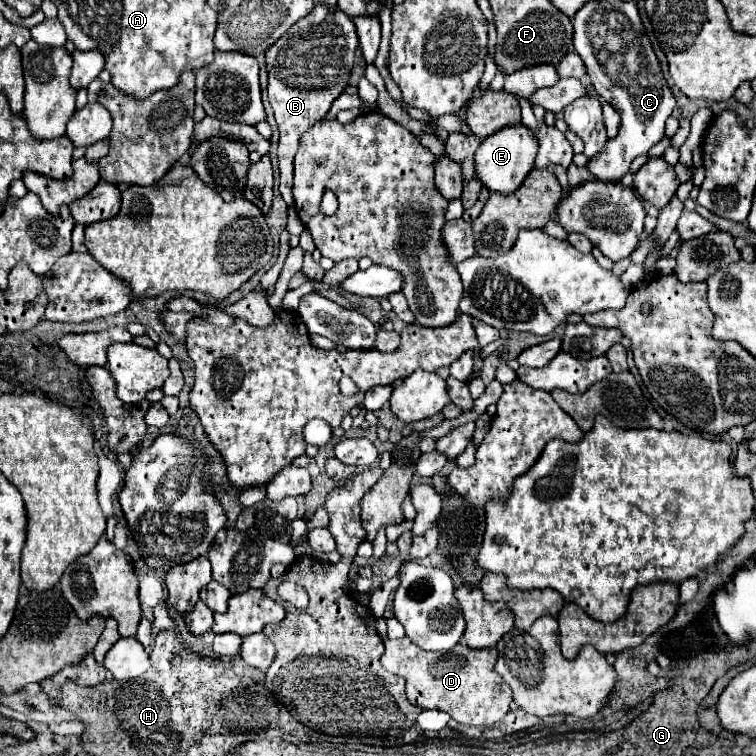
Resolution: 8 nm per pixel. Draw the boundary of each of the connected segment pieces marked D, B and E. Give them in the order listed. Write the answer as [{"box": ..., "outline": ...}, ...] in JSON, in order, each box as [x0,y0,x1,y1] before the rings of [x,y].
[{"box":[381,639,511,727],"outline":[[[387,639],[381,665],[403,677],[407,681],[405,695],[407,701],[423,709],[439,709],[449,713],[457,723],[463,725],[483,725],[489,727],[501,721],[511,703],[511,689],[503,683],[495,669],[497,651],[495,649],[467,649],[467,645],[455,645],[451,653],[423,651],[413,641]]]},{"box":[267,5,359,205],"outline":[[[315,5],[315,9],[299,19],[283,37],[279,37],[267,49],[267,73],[269,73],[269,103],[279,127],[279,193],[287,205],[293,205],[293,157],[299,137],[319,119],[323,119],[331,103],[349,85],[351,71],[355,67],[355,51],[359,47],[353,19],[339,7]]]},{"box":[475,123,539,193],"outline":[[[523,123],[507,125],[505,129],[499,129],[491,137],[487,137],[475,151],[475,167],[477,167],[479,181],[491,191],[513,193],[523,183],[527,173],[533,169],[537,147],[539,147],[539,141],[535,133],[529,127],[525,127]]]}]

